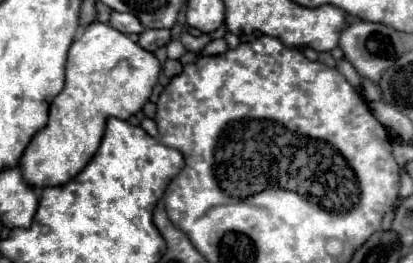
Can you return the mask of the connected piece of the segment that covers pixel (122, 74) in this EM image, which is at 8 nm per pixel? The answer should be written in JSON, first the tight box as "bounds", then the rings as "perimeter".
{"bounds":[20,22,162,188],"perimeter":[[[102,22],[86,24],[84,32],[70,46],[68,66],[66,66],[66,86],[50,104],[48,124],[34,134],[34,138],[30,140],[28,148],[24,150],[24,154],[20,158],[20,168],[24,172],[24,178],[32,186],[38,186],[38,188],[60,186],[60,184],[66,184],[68,180],[72,180],[98,150],[108,116],[118,116],[120,120],[128,120],[130,116],[140,112],[158,82],[160,70],[162,68],[160,68],[158,58],[152,52],[140,48],[126,34],[122,34],[116,28],[102,24]]]}

